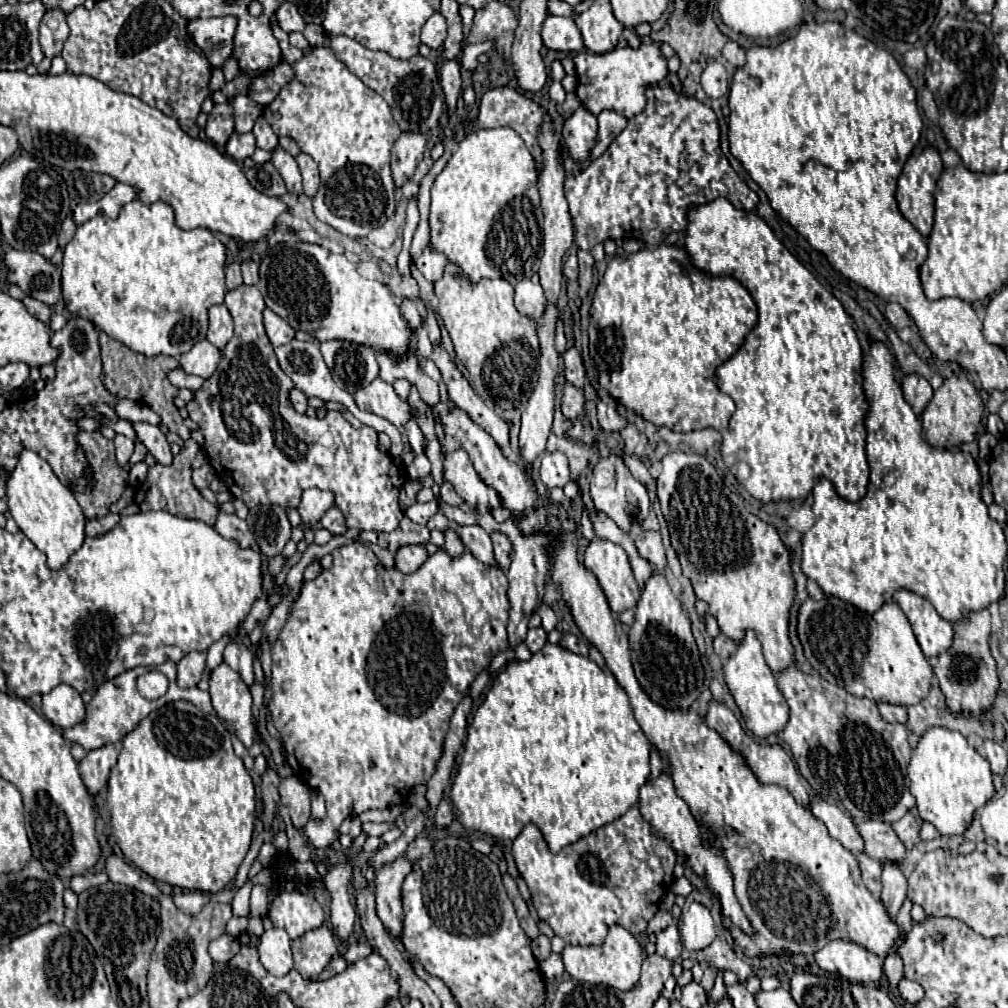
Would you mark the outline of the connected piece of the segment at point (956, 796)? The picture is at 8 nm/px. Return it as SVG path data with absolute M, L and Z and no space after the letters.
M932 727L912 751L908 765L910 793L916 797L918 815L942 835L964 835L974 813L994 795L990 763L958 731Z

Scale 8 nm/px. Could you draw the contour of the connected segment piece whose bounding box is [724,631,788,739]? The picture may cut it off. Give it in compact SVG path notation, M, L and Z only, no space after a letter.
M746 631L744 641L738 645L738 651L724 663L724 679L726 685L742 713L742 719L746 723L746 727L760 739L774 735L778 731L782 731L788 723L788 705L776 685L774 673L770 671L770 667L764 661L762 655L762 645L756 637L754 631Z

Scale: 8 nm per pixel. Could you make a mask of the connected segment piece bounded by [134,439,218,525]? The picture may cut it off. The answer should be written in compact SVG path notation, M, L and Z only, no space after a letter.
M190 439L184 449L174 455L174 461L170 465L152 465L148 469L148 475L142 483L142 487L138 489L136 493L136 505L140 505L140 509L168 509L172 515L178 515L178 517L188 517L188 519L200 519L208 525L214 525L216 523L216 515L218 515L218 507L210 501L206 501L200 491L192 485L190 481L190 463L192 459L196 457L196 453L200 451L200 445Z

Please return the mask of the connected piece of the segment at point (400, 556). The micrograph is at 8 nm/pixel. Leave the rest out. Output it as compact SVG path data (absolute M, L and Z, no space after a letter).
M406 545L396 553L396 567L402 573L414 573L428 559L424 545Z

